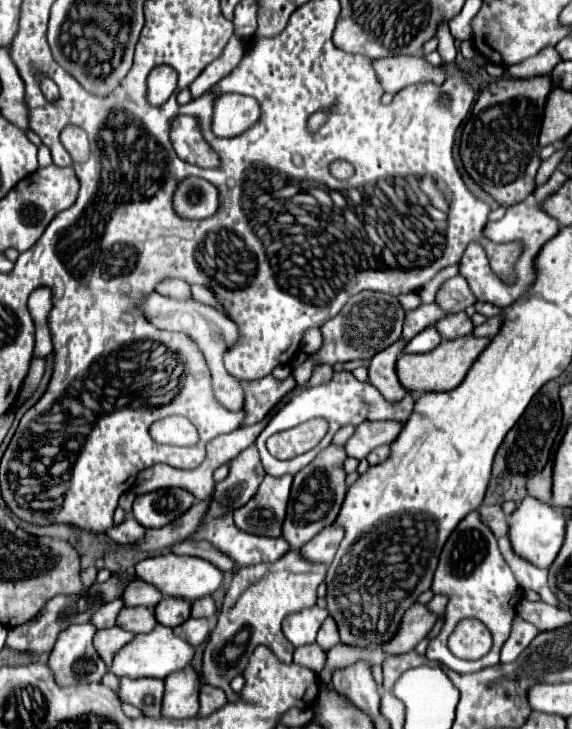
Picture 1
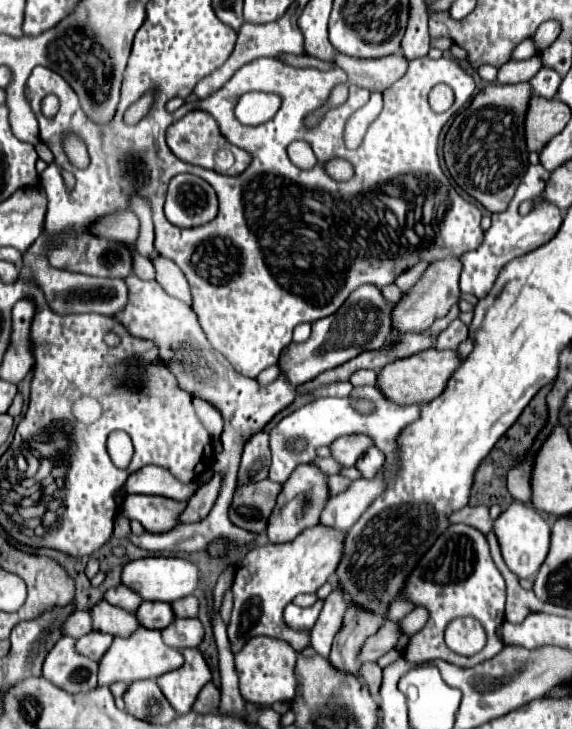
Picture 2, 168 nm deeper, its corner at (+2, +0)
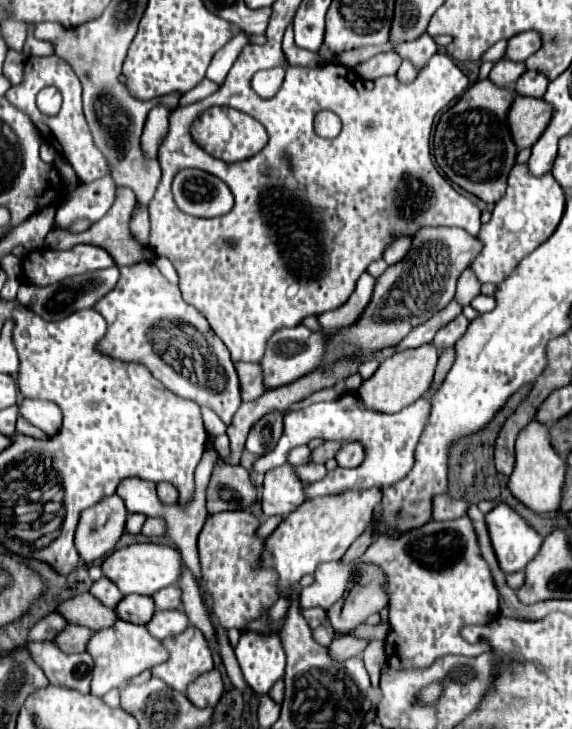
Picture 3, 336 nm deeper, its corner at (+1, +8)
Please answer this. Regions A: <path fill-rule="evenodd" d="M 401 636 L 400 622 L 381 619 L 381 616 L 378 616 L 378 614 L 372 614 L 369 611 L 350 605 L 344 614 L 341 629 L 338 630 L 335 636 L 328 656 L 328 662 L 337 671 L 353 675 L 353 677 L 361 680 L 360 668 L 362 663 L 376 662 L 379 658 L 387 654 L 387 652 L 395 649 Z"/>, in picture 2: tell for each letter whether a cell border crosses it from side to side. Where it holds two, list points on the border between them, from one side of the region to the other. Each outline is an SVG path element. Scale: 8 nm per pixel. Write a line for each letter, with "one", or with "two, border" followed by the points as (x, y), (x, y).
A: two, border (384, 619), (376, 631), (362, 645), (358, 655), (362, 662)

